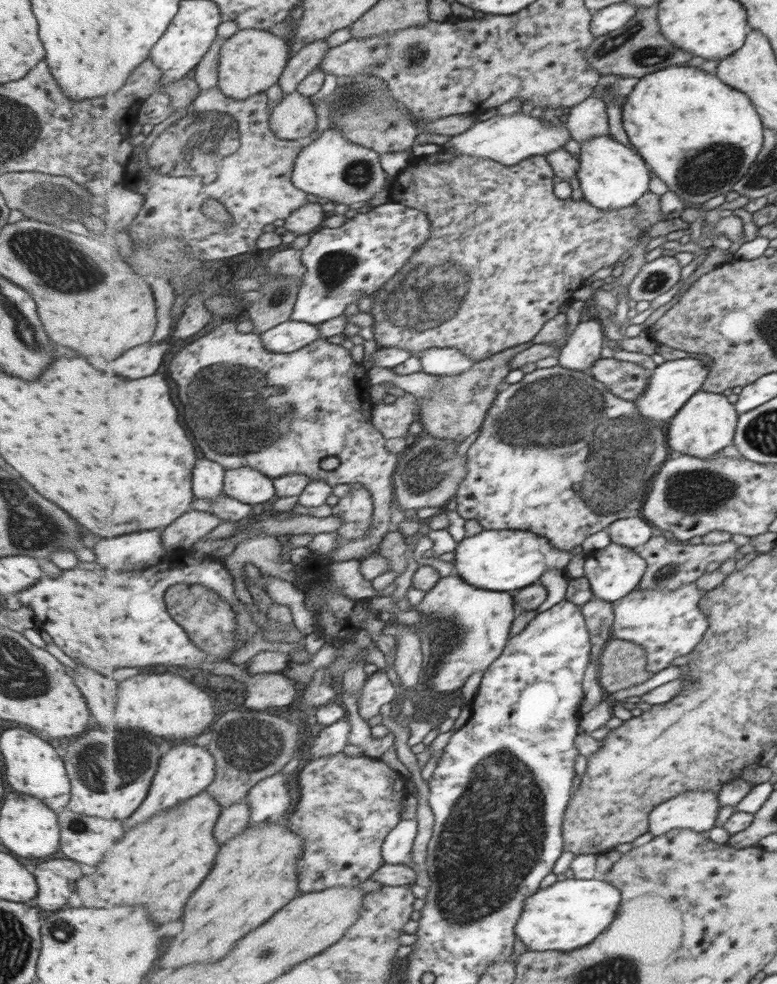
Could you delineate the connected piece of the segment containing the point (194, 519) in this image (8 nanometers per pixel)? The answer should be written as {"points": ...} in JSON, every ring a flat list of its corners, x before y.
{"points":[[191,510,162,531,164,547,169,553,180,548,192,549,197,541,201,541,205,534,213,532,221,523,223,521,217,515]]}

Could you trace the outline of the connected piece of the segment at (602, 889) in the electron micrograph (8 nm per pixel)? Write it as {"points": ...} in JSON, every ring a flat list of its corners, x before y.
{"points":[[573,877,556,881,526,900,529,904,525,904,525,916,517,922,517,937,532,952,571,952,587,947,612,927,622,899,621,889,602,878,585,880]]}

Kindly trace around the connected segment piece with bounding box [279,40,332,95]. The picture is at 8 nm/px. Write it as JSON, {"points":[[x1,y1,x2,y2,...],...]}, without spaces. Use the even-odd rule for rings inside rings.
{"points":[[313,42,302,47,295,54,291,54,288,66,284,74,280,76,279,85,284,95,291,94,298,90,299,83,315,69,319,68,320,62,332,49,327,42]]}

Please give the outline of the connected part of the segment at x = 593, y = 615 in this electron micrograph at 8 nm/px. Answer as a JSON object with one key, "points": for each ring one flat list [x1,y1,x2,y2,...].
{"points":[[594,598,582,607,592,636,592,656,600,658,605,645,613,638,614,606,613,603]]}

